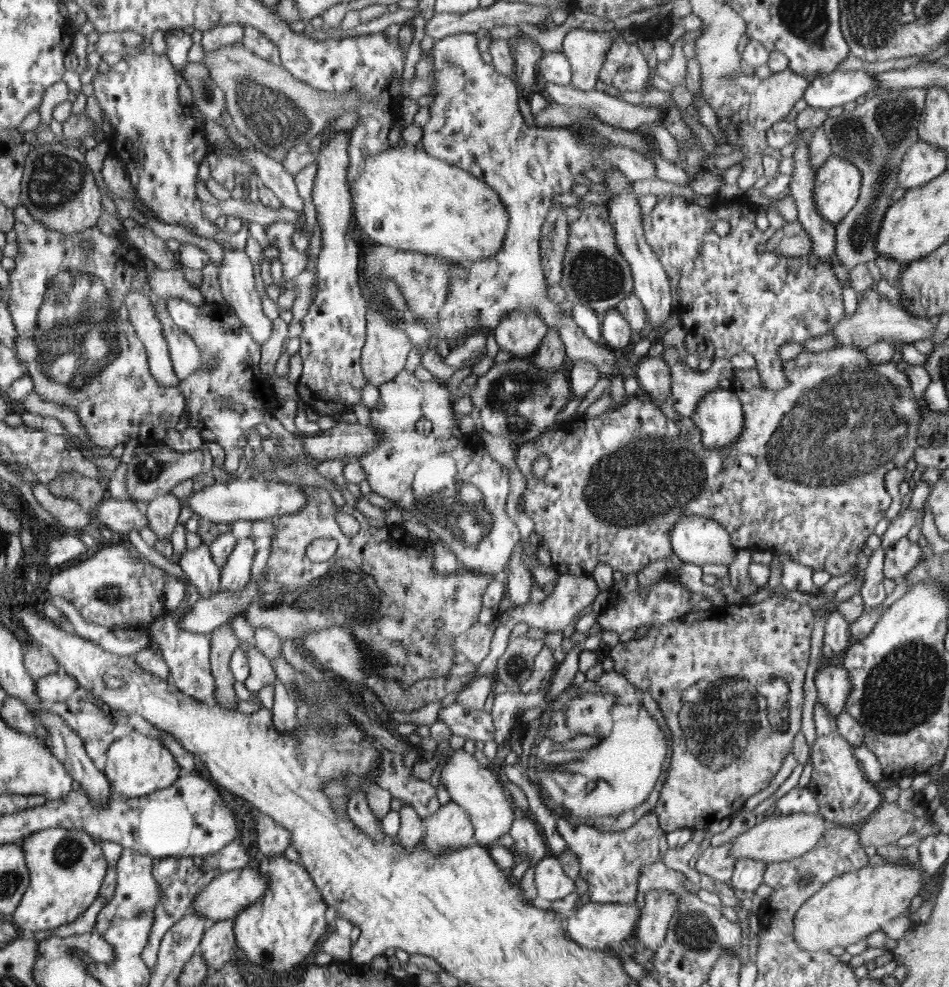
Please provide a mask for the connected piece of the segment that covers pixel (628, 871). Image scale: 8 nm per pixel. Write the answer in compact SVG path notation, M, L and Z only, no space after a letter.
M653 812L620 832L600 831L586 823L571 821L567 816L560 817L556 828L567 842L567 848L580 859L580 875L588 884L590 900L600 904L634 904L638 894L638 876L642 876L643 868L661 861L669 849L667 832L662 830L661 820Z

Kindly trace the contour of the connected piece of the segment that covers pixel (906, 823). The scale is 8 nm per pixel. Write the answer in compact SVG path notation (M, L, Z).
M884 801L882 806L869 819L856 827L856 829L858 834L861 834L863 848L870 845L878 848L897 842L902 836L911 833L917 826L917 823L917 818L912 812L904 812L898 807L898 804Z

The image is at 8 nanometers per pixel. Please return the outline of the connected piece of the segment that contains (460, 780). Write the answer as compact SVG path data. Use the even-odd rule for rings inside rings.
M462 749L453 751L442 768L439 780L440 784L448 790L450 801L458 804L468 814L476 843L491 847L498 843L500 836L504 836L513 829L513 821L517 816L515 805L510 802L510 797L496 780L496 776L487 767L479 764L473 755Z

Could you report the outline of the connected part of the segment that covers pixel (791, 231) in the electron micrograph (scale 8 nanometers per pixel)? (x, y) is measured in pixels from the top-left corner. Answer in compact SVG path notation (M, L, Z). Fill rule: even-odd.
M799 220L785 223L768 242L768 248L776 255L798 257L813 252L813 242Z

